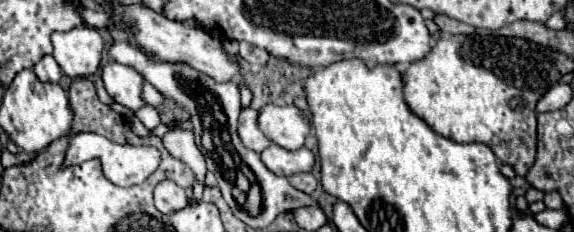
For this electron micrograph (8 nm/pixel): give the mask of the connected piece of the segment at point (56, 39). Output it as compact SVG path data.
M81 24L67 32L53 32L51 44L53 44L53 58L69 78L83 78L97 72L103 54L103 40L95 28L87 28L85 24Z

